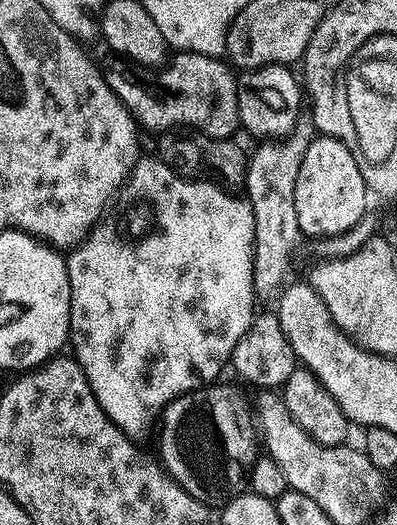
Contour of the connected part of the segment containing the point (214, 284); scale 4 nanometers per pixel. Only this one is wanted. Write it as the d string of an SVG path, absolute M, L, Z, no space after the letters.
M156 157L138 158L137 163L130 169L125 182L117 188L117 193L123 193L129 189L139 189L139 195L155 193L151 199L155 201L155 211L151 215L149 227L145 231L141 247L133 247L129 251L121 249L117 245L117 239L113 237L111 227L107 221L111 221L111 209L106 206L103 214L98 218L97 223L89 230L89 234L68 252L65 264L67 265L67 277L71 281L71 313L69 314L69 337L68 342L73 343L72 358L83 369L103 413L115 421L115 425L120 431L128 433L130 436L138 437L149 425L160 416L172 399L178 399L180 395L188 395L194 389L202 385L209 385L214 382L213 379L220 373L224 367L233 358L235 345L243 336L249 334L249 326L252 325L255 318L253 303L255 296L253 293L253 245L255 243L255 213L251 209L248 198L233 197L227 195L222 186L213 181L194 181L185 178L183 175L176 175L165 162Z

